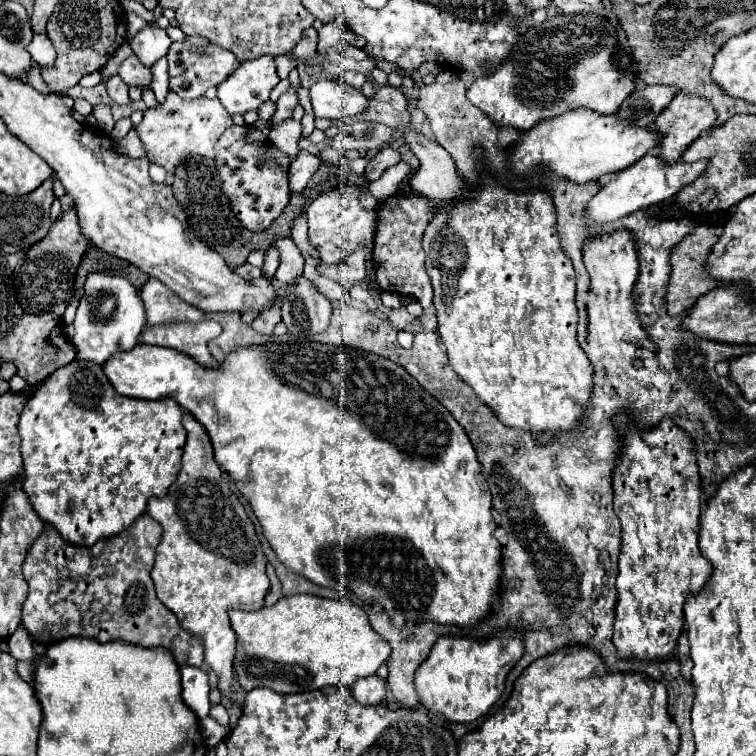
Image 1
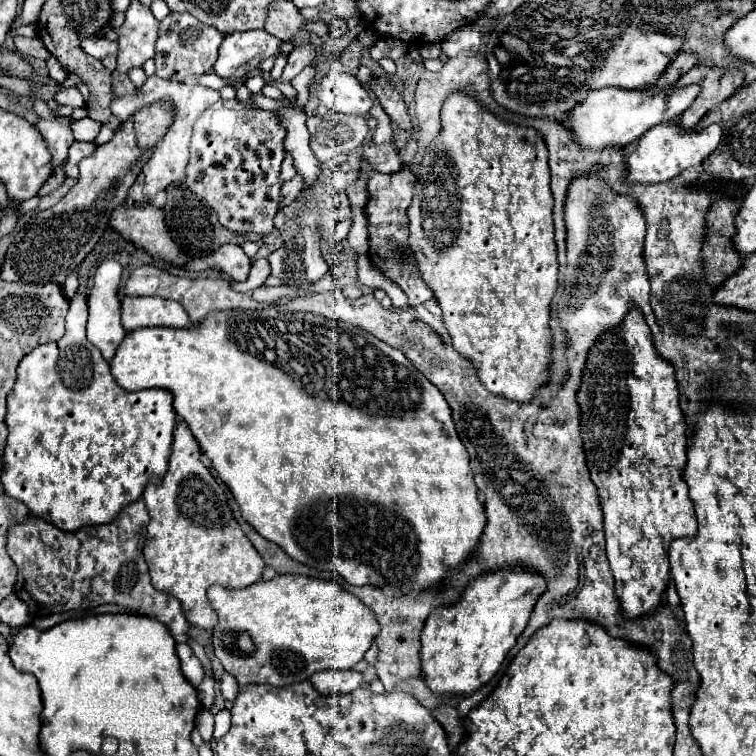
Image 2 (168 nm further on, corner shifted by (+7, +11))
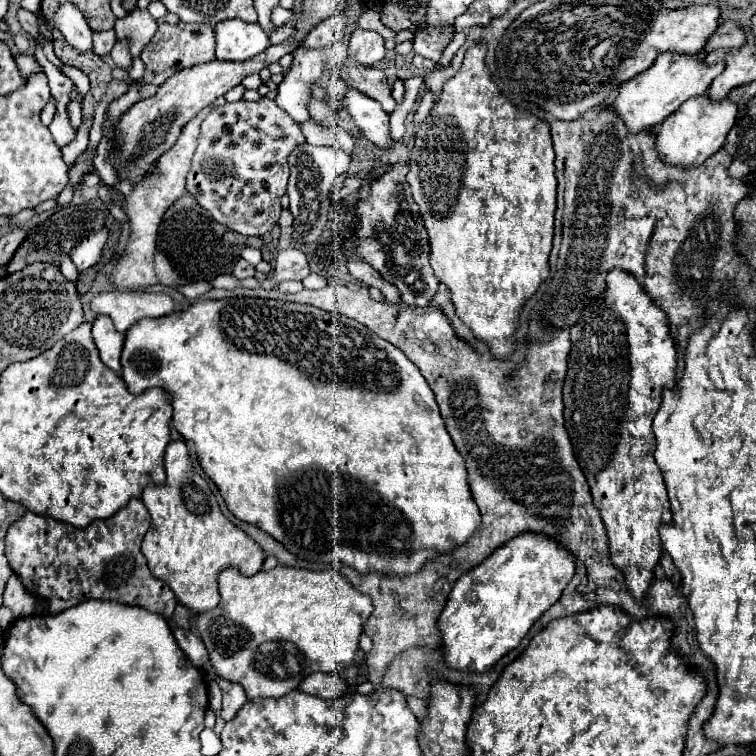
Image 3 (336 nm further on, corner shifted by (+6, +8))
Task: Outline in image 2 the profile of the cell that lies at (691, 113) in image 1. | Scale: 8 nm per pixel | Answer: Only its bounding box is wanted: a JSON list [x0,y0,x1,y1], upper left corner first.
[675,65,743,131]

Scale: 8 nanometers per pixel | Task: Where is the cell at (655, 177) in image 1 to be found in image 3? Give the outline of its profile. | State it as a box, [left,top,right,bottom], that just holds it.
[656,94,738,168]

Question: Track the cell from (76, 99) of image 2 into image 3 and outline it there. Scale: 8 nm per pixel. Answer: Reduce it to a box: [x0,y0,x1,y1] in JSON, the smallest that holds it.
[68,100,82,130]

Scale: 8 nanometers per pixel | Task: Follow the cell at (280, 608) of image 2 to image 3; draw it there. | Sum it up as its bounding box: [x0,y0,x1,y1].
[196,566,372,700]

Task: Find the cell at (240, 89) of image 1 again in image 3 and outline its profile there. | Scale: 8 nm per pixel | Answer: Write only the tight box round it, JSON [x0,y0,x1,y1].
[214,20,270,60]

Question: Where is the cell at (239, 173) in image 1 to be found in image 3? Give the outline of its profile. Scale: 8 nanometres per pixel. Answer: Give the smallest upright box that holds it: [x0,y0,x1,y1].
[186,98,306,236]

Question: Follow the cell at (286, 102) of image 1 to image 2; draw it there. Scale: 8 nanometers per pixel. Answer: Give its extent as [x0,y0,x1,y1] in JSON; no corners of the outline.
[281,43,317,83]

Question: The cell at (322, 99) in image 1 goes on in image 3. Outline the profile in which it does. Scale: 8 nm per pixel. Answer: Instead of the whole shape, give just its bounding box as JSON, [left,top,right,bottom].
[344,90,392,150]

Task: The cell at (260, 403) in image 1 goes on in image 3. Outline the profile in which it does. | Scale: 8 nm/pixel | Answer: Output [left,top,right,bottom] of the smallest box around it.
[122,298,480,576]

